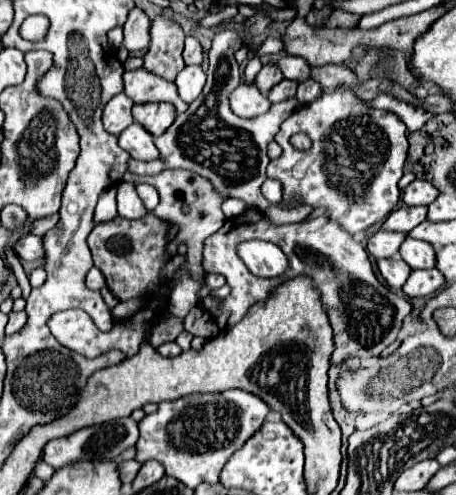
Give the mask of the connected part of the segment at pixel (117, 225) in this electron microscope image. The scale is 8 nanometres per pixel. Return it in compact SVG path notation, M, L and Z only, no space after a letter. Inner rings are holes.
M143 216L139 220L113 218L109 222L99 222L89 234L89 248L93 252L95 266L103 272L109 290L119 300L129 300L137 296L149 296L153 288L159 284L159 274L167 264L165 246L169 224L159 220L157 216Z

